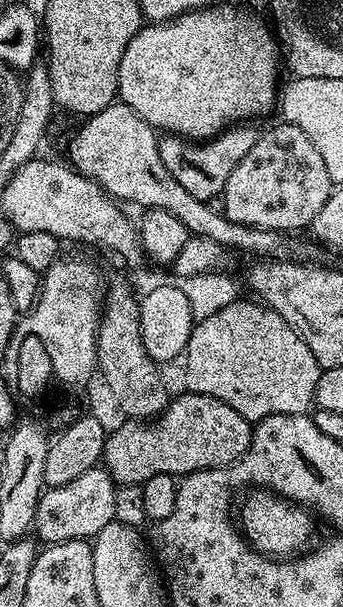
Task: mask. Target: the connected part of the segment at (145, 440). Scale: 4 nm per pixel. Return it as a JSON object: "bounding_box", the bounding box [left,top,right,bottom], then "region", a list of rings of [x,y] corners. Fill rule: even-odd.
{"bounding_box":[102,392,252,486],"region":[[[182,392],[168,401],[167,407],[157,420],[127,420],[124,426],[112,429],[107,435],[107,443],[103,449],[102,465],[111,473],[112,480],[119,486],[142,486],[149,476],[158,474],[174,474],[186,476],[194,470],[212,470],[222,466],[232,466],[251,444],[252,422],[241,412],[236,412],[225,404],[225,400],[217,400],[213,396]]]}

